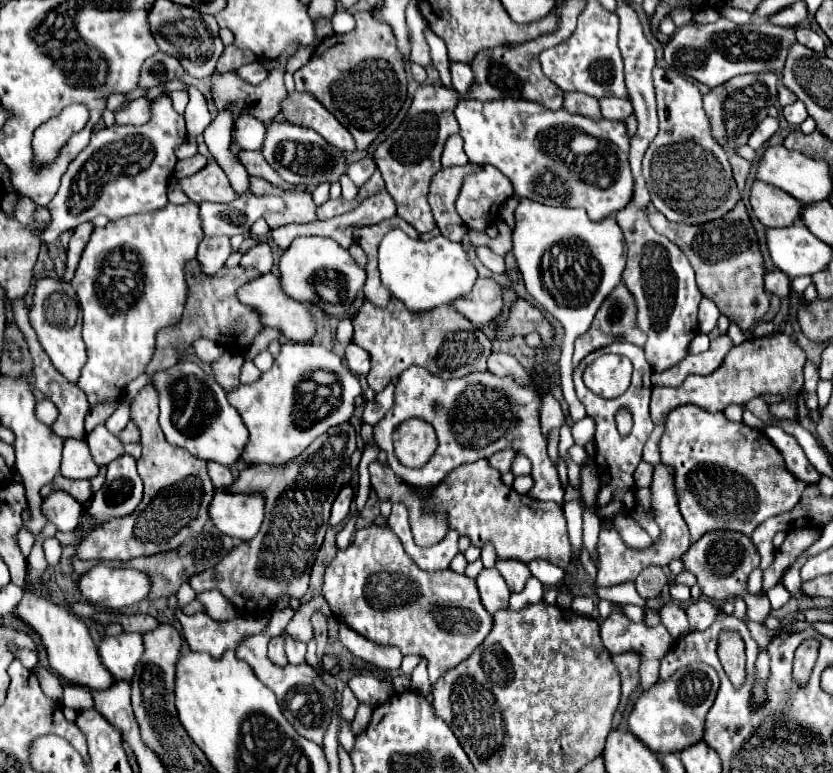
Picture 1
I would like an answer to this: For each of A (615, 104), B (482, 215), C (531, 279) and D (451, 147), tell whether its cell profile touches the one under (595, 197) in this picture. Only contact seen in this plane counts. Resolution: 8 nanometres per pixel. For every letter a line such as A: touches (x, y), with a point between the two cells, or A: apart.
A: touches (611, 119)
B: touches (502, 173)
C: touches (568, 206)
D: touches (463, 146)

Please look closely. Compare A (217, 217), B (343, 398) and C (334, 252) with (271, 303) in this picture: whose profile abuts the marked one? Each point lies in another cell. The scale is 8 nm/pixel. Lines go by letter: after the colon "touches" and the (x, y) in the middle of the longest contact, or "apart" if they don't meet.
A: apart
B: touches (295, 341)
C: touches (289, 295)

